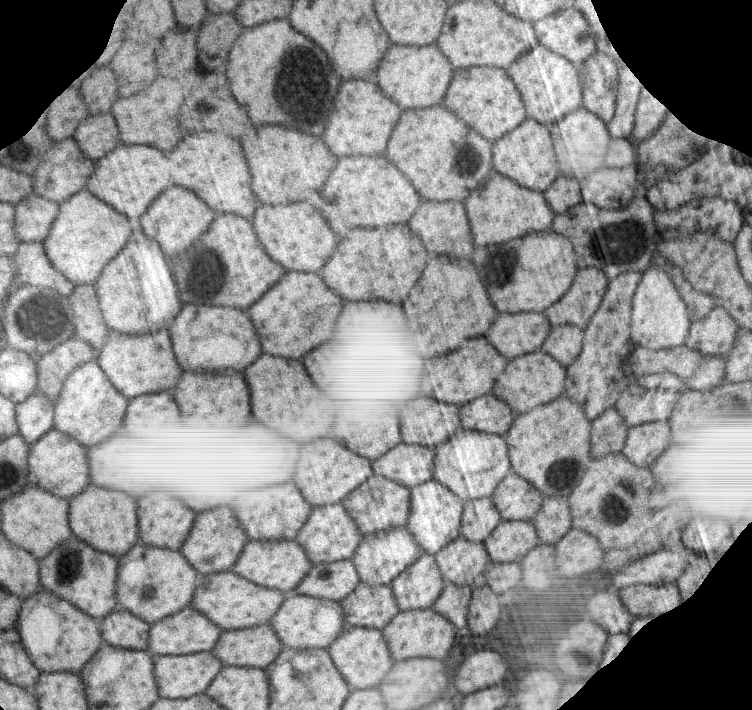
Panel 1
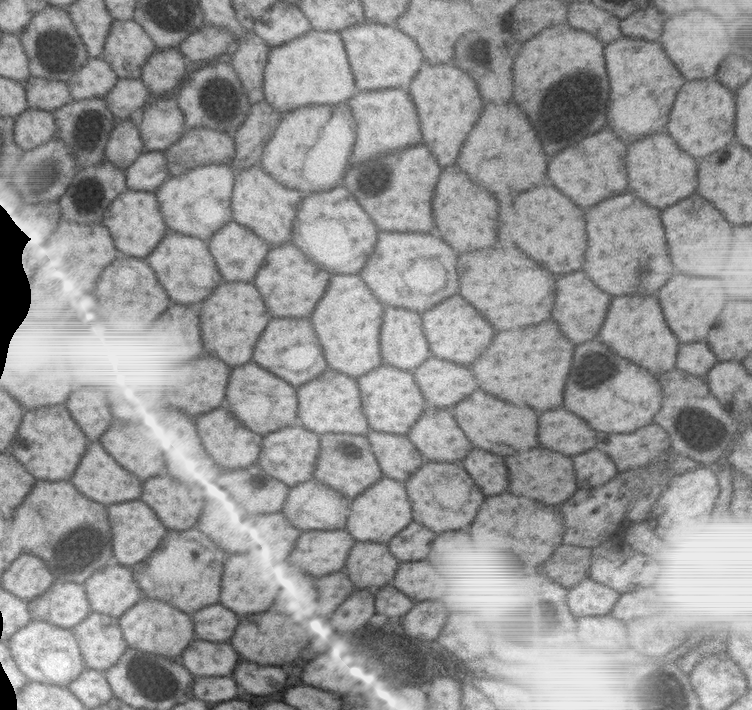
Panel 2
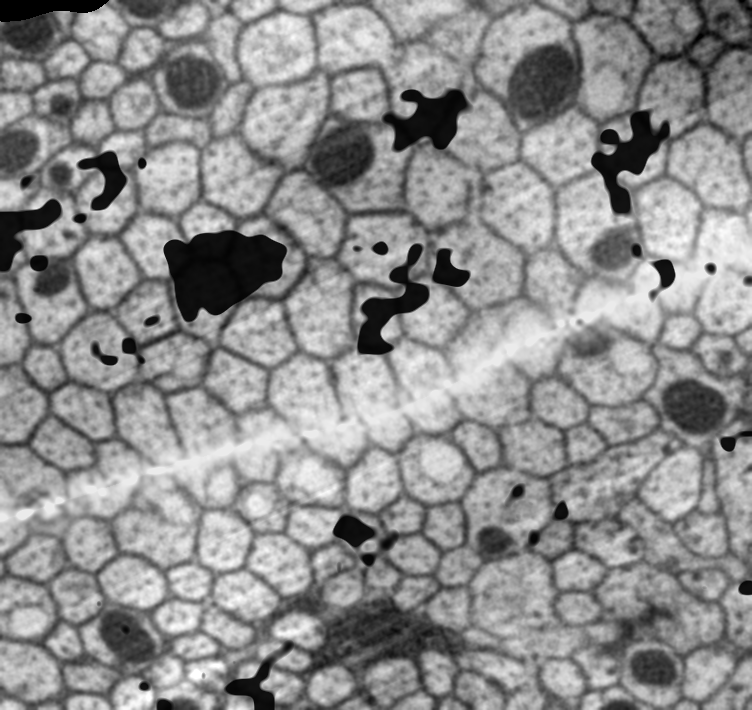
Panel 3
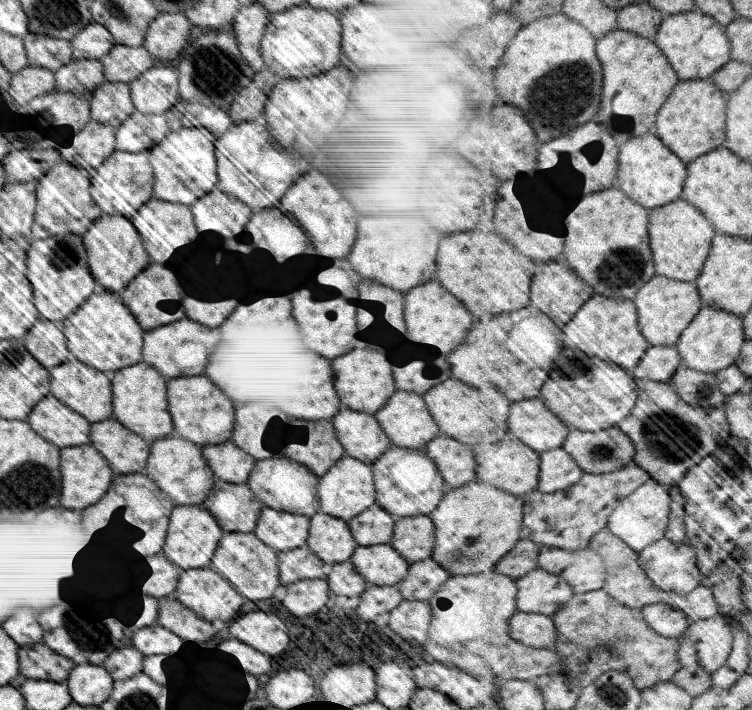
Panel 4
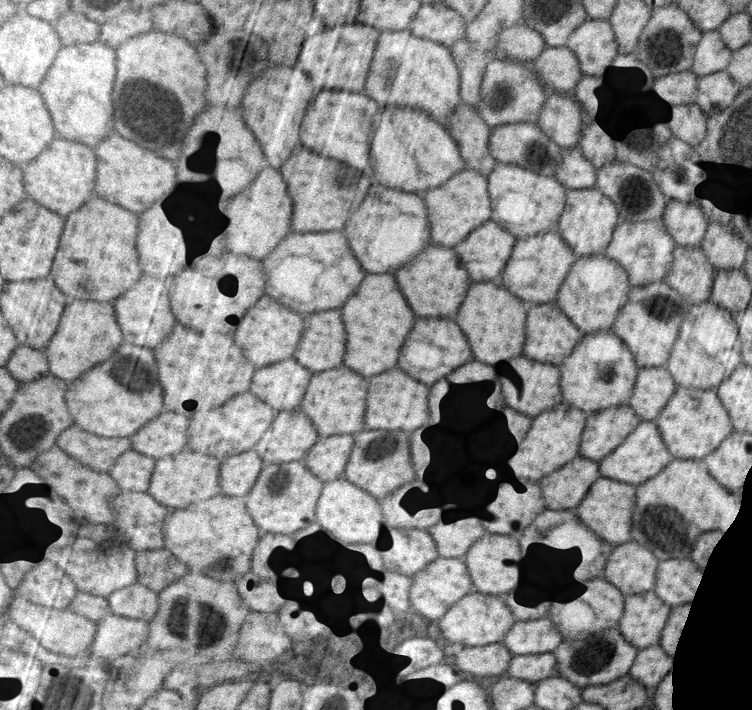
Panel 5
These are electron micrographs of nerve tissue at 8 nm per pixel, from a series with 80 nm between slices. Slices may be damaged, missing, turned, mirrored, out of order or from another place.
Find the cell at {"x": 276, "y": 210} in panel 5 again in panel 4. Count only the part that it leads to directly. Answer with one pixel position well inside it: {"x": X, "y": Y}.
{"x": 454, "y": 197}

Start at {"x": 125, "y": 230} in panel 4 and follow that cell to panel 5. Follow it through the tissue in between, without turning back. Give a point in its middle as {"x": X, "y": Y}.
{"x": 594, "y": 292}

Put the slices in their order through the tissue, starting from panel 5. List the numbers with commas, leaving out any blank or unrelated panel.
5, 2, 1, 3, 4

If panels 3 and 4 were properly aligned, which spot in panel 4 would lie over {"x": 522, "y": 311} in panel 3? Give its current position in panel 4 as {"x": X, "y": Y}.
{"x": 525, "y": 323}

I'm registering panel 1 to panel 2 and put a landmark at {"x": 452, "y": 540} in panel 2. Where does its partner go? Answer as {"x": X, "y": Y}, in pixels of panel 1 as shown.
{"x": 507, "y": 491}

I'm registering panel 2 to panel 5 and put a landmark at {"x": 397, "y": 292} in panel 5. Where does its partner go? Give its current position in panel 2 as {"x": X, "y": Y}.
{"x": 325, "y": 294}

